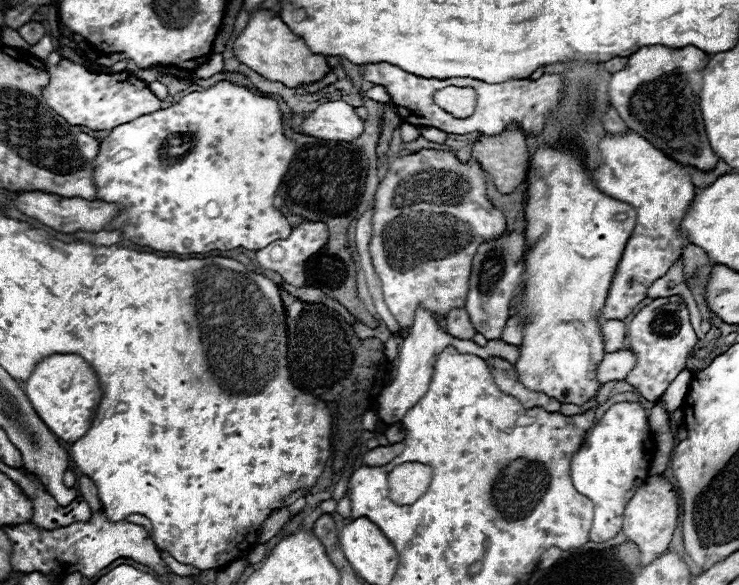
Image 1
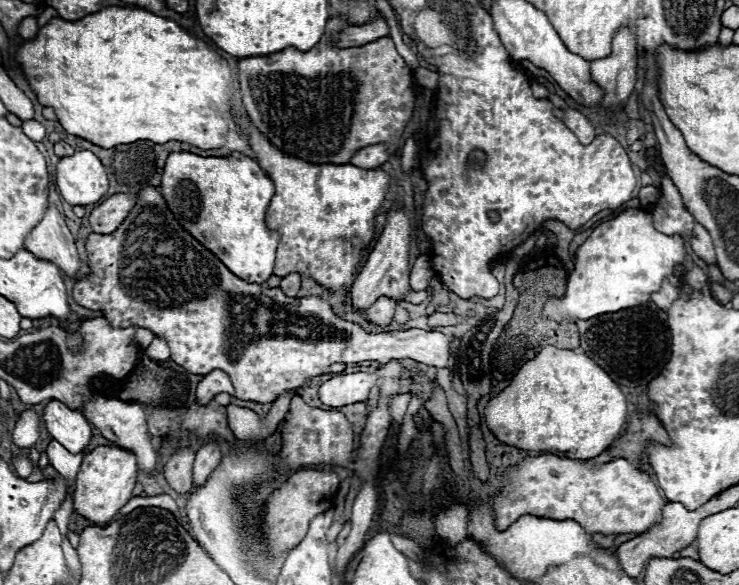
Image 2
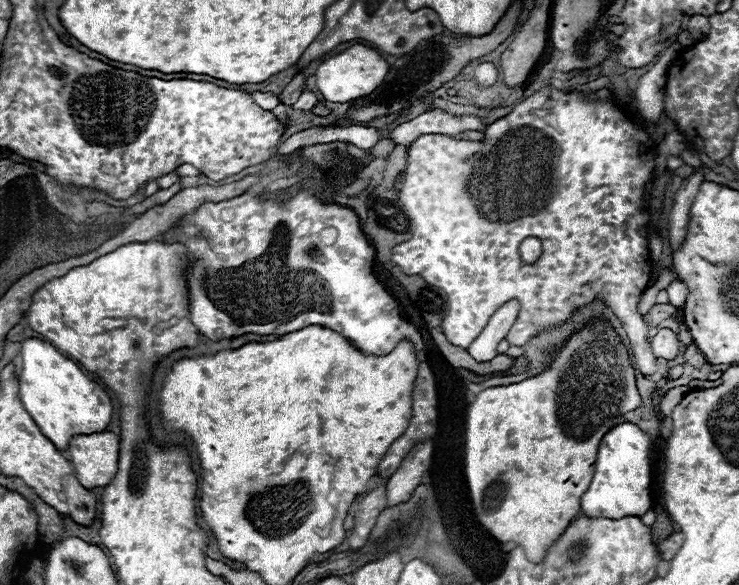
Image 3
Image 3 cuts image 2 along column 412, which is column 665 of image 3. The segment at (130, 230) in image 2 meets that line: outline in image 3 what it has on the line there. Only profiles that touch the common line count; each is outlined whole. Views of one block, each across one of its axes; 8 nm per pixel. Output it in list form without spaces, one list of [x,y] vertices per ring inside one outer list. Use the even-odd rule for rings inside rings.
[[[662,328],[654,338],[652,338],[652,350],[654,350],[654,354],[658,356],[658,358],[676,358],[676,354],[678,354],[678,346],[680,346],[680,342],[678,342],[678,336],[672,332],[672,330],[668,330],[668,328]]]

